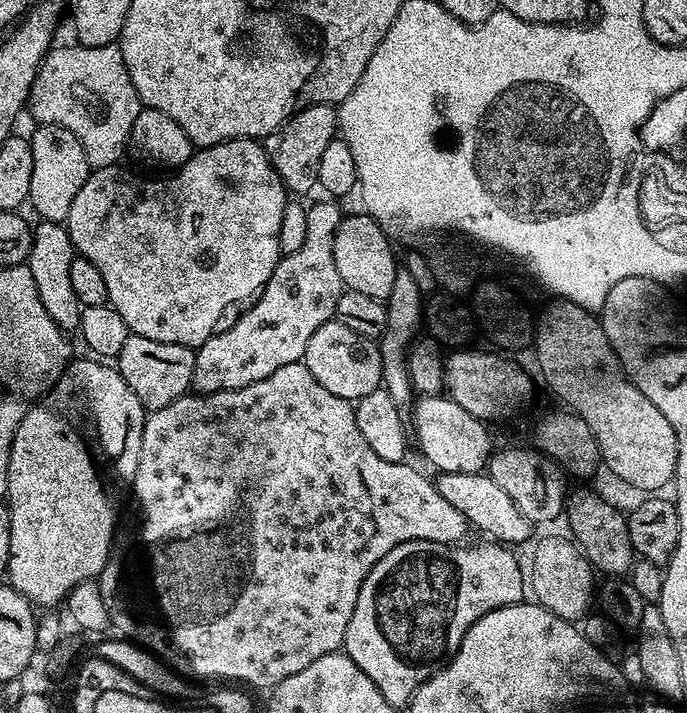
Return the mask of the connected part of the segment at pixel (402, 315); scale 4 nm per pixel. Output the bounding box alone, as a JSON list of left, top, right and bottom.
[379,269,424,413]

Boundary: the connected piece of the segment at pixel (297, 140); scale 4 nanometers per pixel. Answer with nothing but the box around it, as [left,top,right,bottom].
[263,104,338,193]

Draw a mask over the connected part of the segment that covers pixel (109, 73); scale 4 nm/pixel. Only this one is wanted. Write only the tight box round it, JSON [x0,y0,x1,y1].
[26,42,142,169]

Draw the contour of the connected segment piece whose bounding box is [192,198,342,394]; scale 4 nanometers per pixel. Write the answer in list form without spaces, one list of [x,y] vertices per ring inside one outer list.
[[[324,198],[321,204],[311,205],[308,208],[306,242],[302,242],[301,248],[294,250],[294,254],[281,255],[274,274],[270,274],[264,289],[260,291],[259,296],[255,297],[254,303],[248,306],[253,308],[245,307],[243,309],[245,312],[232,325],[229,323],[223,330],[217,331],[215,336],[211,336],[200,348],[195,349],[196,361],[192,375],[192,388],[197,393],[207,394],[225,392],[228,388],[244,388],[248,384],[262,382],[262,378],[270,378],[270,374],[274,374],[274,370],[282,366],[299,364],[303,361],[306,345],[314,335],[314,330],[318,330],[318,326],[335,317],[338,298],[342,291],[338,278],[338,266],[334,266],[334,234],[342,219],[342,211],[340,212],[336,204],[339,203]]]

